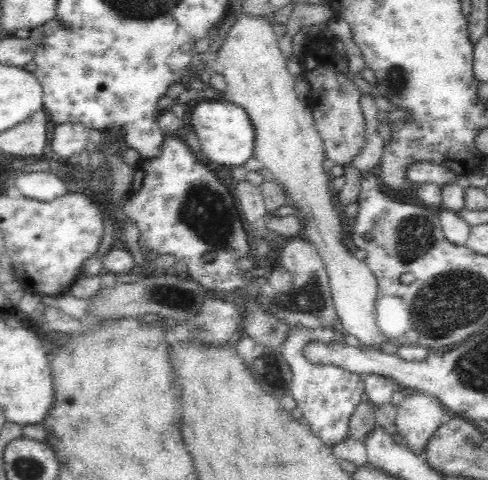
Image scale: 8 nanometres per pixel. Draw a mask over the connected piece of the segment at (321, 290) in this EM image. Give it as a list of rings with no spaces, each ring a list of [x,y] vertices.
[[[298,237],[280,238],[272,247],[280,249],[281,265],[291,272],[293,283],[292,288],[284,294],[268,292],[267,296],[270,300],[267,299],[266,310],[289,327],[293,327],[293,325],[304,325],[305,327],[328,325],[339,328],[339,318],[337,318],[335,304],[331,297],[328,274],[316,247],[311,242]]]

